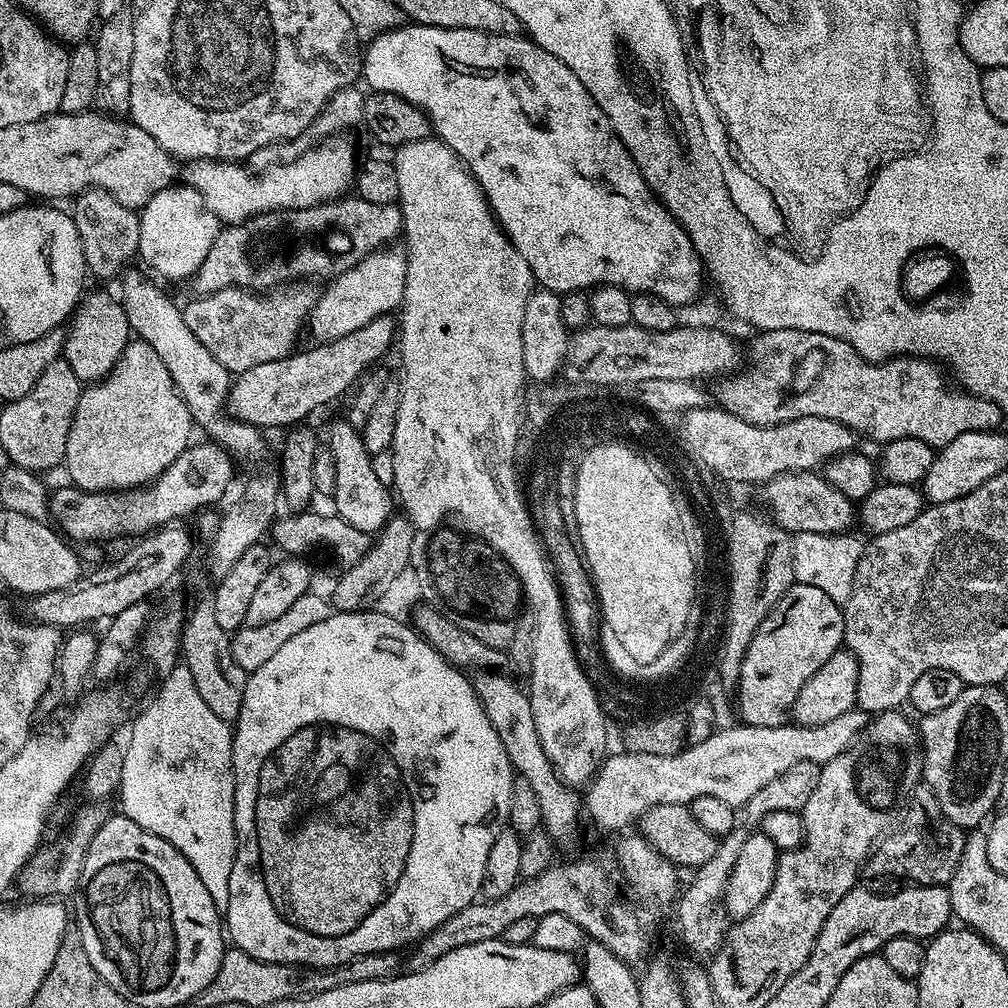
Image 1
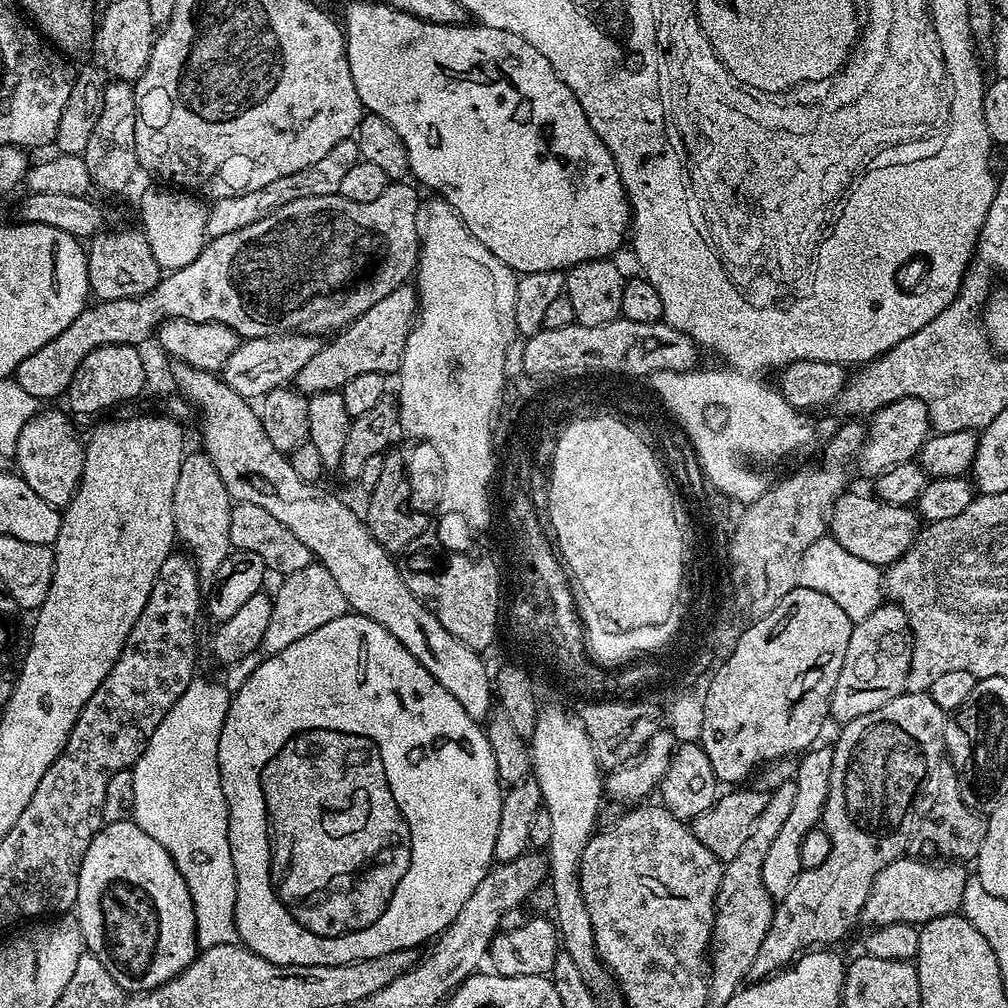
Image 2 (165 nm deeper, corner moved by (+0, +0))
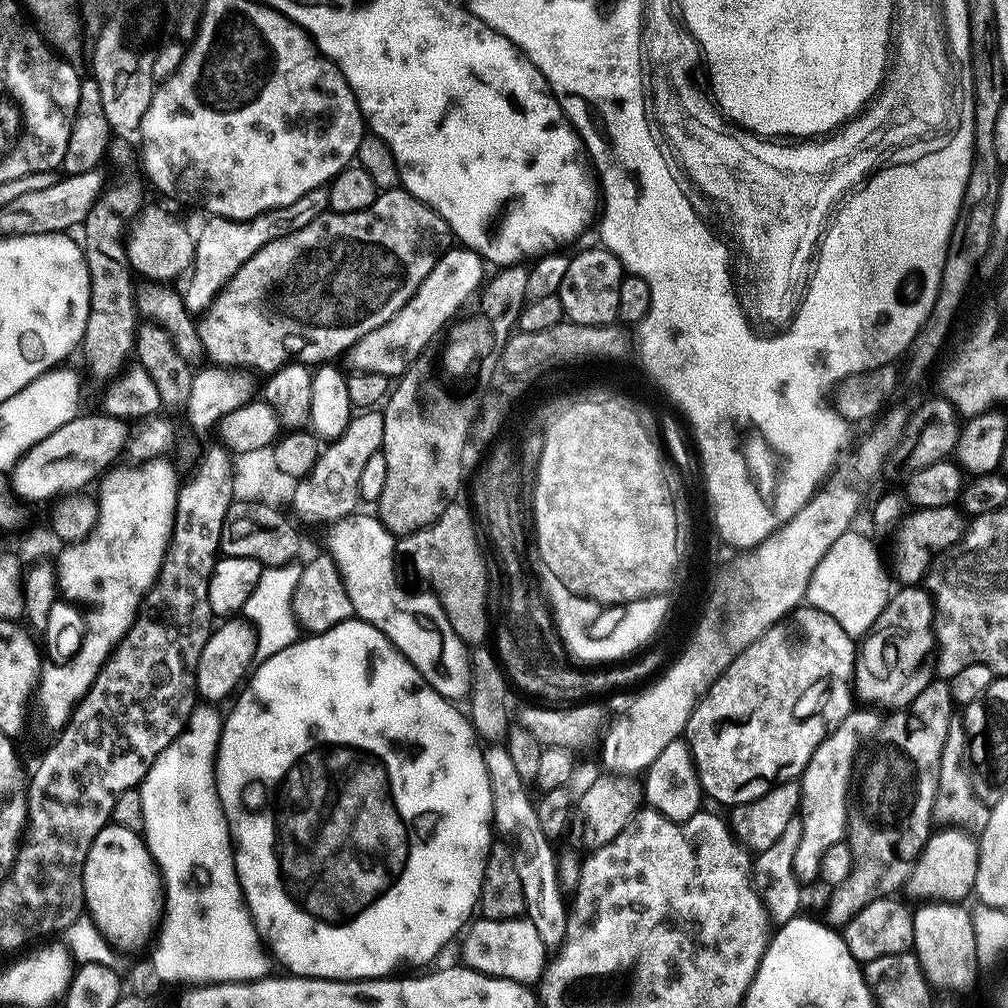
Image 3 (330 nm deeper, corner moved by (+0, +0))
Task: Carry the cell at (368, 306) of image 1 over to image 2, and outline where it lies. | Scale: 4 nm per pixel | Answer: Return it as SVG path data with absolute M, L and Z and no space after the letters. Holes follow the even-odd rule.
M285 334L241 341L223 366L223 382L247 400L263 397L272 389L291 385L321 346L321 337L316 334Z

